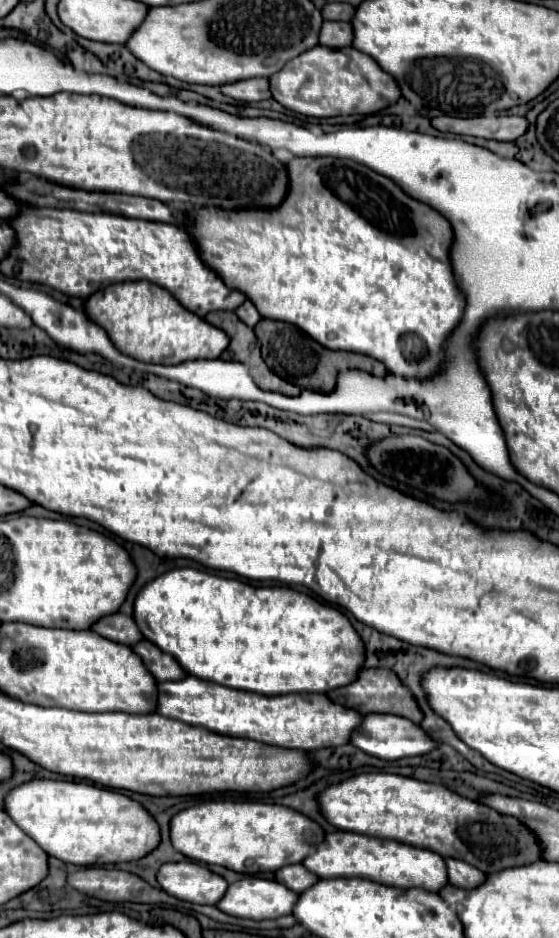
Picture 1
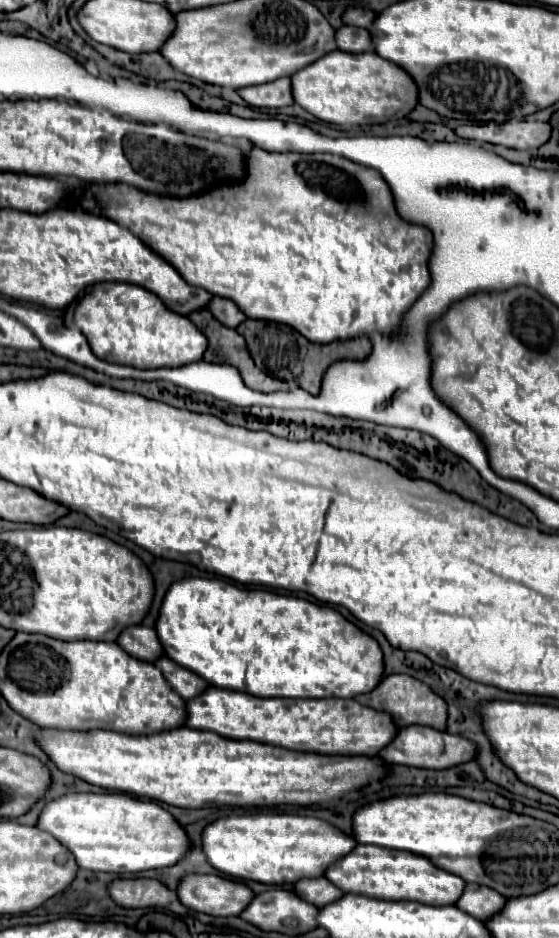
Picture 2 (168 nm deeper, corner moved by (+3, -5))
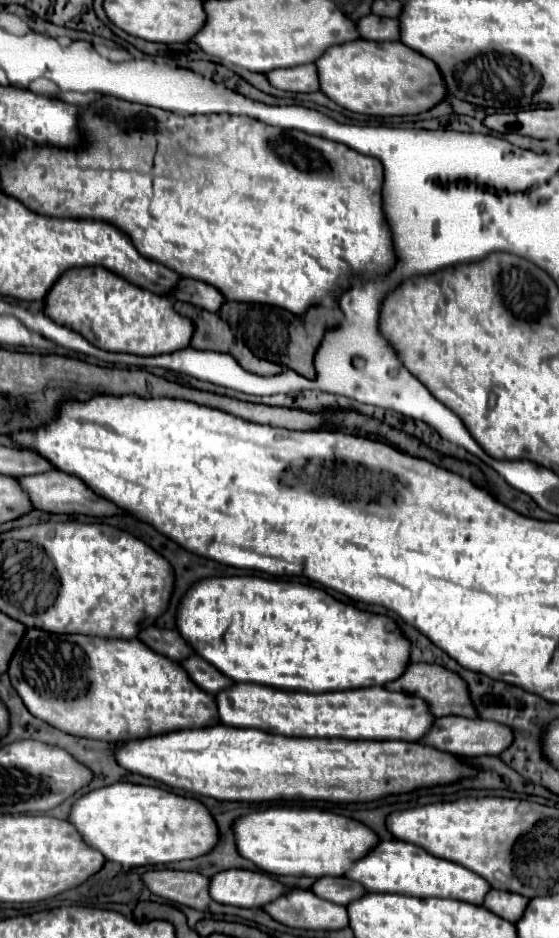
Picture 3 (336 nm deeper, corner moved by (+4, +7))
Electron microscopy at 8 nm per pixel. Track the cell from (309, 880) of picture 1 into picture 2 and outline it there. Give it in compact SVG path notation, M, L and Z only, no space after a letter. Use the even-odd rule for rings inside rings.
M320 876L320 878L302 878L302 880L298 880L296 882L296 894L302 900L322 908L322 906L338 900L342 896L342 890L336 888L330 880Z

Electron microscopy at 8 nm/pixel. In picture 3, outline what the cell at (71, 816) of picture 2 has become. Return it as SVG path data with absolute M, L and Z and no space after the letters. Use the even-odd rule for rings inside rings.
M117 782L85 794L75 802L69 822L107 860L133 868L205 856L221 838L215 818L199 800L131 782Z

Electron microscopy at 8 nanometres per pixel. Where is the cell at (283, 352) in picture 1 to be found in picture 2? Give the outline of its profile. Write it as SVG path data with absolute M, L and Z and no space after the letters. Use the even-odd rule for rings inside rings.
M246 320L242 326L238 326L238 332L246 338L248 350L256 362L256 366L278 380L288 382L288 376L294 378L294 382L310 392L312 396L320 394L322 386L322 376L328 370L330 364L338 360L366 360L372 352L372 342L368 338L356 338L356 340L346 340L346 342L332 342L332 344L312 344L298 336L296 330L284 330L282 324L276 322L264 322L264 320Z

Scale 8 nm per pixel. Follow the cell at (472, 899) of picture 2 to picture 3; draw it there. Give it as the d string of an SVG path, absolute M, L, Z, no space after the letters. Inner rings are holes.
M491 890L485 898L485 908L509 922L517 922L523 916L527 906L529 906L529 900L525 900L525 896L517 896L513 892Z

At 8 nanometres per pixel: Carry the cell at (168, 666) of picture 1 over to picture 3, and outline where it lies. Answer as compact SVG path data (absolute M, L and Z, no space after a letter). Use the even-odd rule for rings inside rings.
M191 656L183 662L183 668L189 672L191 680L205 692L217 694L221 688L225 688L225 684L233 684L233 680L229 680L225 674L217 672L217 668L213 668L213 664L209 664L207 660L201 660L201 656Z

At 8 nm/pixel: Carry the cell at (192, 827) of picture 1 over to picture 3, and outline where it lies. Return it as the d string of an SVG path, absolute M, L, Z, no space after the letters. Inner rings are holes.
M269 808L241 816L235 822L237 850L243 858L257 864L263 872L275 876L345 876L353 860L361 860L373 844L377 834L353 820L325 810L295 810L295 808Z

